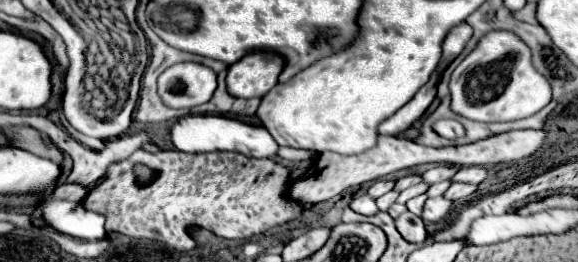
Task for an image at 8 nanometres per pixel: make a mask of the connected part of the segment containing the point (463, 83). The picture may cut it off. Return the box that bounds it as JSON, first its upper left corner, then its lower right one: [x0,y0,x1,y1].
[451,31,553,121]

